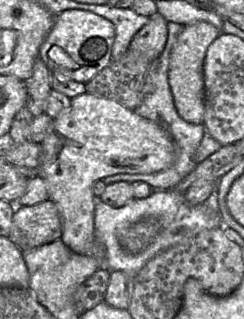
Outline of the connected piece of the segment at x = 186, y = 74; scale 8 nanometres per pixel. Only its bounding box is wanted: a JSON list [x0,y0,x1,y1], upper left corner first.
[168,21,221,124]

